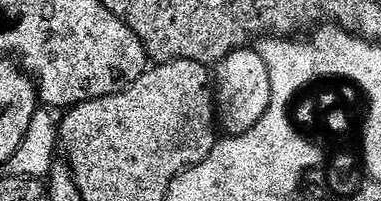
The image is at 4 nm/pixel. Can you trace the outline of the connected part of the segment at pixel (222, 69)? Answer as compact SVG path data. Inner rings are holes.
M248 47L230 53L213 73L217 121L222 132L229 137L245 135L271 108L269 67L265 67L263 53L254 53L253 50Z

